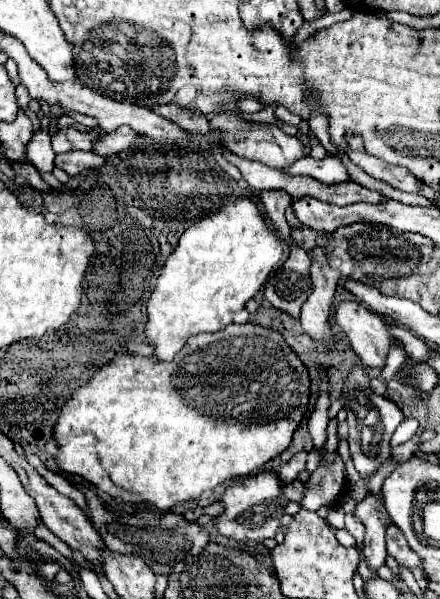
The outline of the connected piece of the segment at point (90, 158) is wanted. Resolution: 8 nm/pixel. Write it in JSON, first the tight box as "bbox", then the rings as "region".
{"bbox":[54,150,106,176],"region":[[[72,150],[70,156],[56,156],[54,160],[54,166],[62,168],[66,174],[74,176],[74,174],[80,174],[82,170],[86,168],[102,168],[106,164],[106,158],[94,154],[94,152],[84,152],[84,150]]]}

